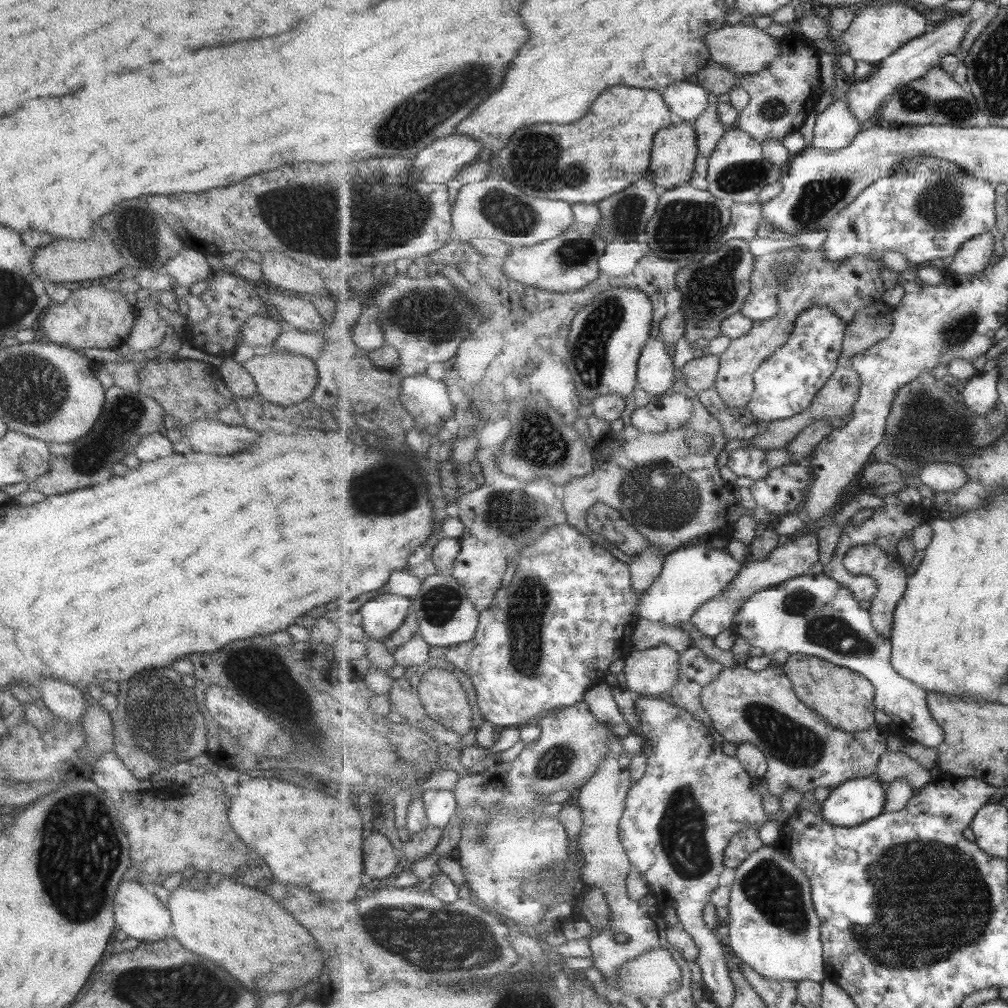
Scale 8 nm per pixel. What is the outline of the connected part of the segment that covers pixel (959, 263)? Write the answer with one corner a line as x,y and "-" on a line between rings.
987,232
963,244
955,255
955,261
949,266
949,270
956,275
981,274
985,268
997,261
994,252
995,239
998,237
994,232

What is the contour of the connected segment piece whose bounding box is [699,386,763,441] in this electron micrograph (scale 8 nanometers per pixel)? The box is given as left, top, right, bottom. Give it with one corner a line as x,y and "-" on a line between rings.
717,387
699,392
701,403
720,422
727,441
738,439
751,439
761,434
763,421
757,419
748,407
735,408
728,406
719,395

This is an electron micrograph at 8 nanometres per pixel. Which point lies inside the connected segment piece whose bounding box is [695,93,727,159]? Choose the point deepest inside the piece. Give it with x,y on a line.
710,129

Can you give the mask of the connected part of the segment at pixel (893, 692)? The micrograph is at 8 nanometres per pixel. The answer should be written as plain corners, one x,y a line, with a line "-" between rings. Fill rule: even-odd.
818,569
811,575
791,578
771,588
767,588
753,596
749,601
739,607
734,617
732,626
734,631
743,636
745,641
755,648
762,648
764,654
771,656
779,649
789,651
791,655
818,656
823,660
843,668
864,674
876,688
876,708
891,718
890,728
901,735
905,741
918,742
927,747
939,748
945,741
945,730
935,720
928,702
928,691
919,688
918,684
901,676
892,664
891,656
893,642
883,638
872,623
872,615
868,610
863,610
855,594
845,588
841,582
827,576

